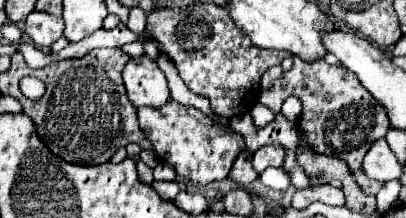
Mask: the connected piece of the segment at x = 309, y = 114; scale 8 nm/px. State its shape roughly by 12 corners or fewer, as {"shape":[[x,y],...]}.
{"shape":[[325,60],[283,72],[259,102],[303,102],[299,130],[317,154],[353,164],[357,182],[387,114],[349,70]]}

